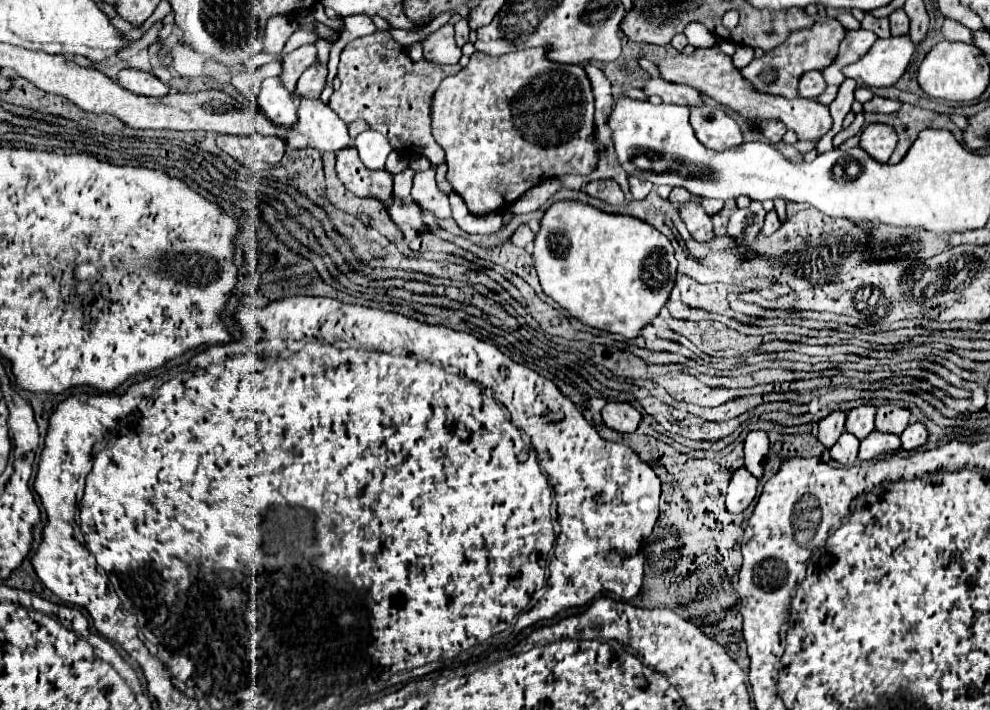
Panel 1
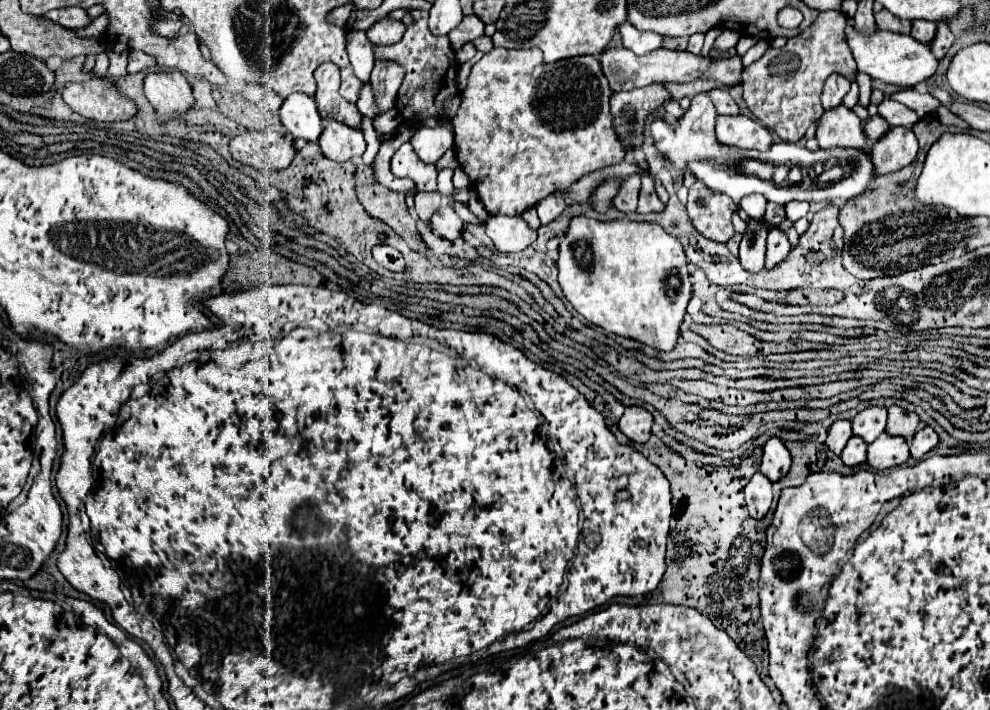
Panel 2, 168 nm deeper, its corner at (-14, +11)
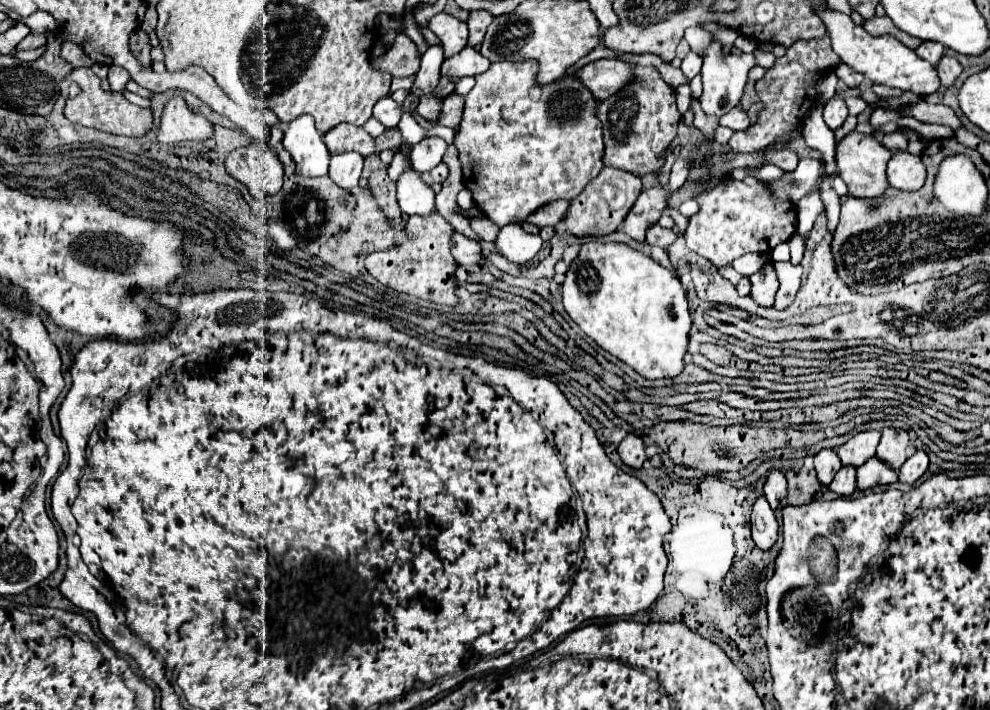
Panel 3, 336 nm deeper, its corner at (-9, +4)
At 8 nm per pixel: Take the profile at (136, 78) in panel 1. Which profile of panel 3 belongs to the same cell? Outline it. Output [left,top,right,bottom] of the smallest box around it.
[158,96,214,144]

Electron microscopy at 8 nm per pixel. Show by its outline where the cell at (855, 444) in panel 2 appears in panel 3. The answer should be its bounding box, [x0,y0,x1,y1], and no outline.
[828,466,856,496]

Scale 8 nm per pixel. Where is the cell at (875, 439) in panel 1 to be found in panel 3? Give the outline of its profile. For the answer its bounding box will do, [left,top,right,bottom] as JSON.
[858,458,898,490]

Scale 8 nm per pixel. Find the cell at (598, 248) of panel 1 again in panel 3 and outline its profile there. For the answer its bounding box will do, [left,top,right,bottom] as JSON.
[562,242,692,380]

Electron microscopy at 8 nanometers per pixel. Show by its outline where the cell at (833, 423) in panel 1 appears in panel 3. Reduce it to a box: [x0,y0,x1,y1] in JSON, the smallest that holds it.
[814,450,842,486]

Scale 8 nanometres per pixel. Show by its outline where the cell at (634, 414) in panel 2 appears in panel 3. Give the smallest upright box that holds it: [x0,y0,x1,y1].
[618,434,646,468]

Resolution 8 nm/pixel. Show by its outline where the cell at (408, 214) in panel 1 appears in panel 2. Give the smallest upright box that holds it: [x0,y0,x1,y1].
[431,203,463,241]

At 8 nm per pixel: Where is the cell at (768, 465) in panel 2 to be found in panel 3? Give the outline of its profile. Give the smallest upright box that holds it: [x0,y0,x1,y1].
[764,470,788,510]

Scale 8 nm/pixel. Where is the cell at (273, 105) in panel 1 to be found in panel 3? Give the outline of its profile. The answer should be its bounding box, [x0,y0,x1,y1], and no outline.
[282,116,330,178]

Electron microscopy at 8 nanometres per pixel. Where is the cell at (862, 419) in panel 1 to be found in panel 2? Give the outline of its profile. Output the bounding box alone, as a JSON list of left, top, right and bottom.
[851,405,887,443]

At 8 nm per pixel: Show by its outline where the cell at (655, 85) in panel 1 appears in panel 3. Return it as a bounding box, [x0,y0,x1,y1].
[720,108,750,132]

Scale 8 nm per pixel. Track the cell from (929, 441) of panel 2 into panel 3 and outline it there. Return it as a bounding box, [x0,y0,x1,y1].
[898,450,928,484]

